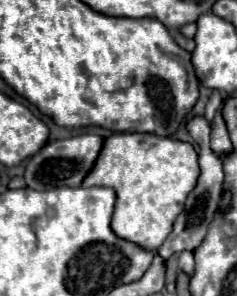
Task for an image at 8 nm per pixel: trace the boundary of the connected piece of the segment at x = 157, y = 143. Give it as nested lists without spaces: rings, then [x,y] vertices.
[[[118,133],[104,137],[100,155],[82,185],[112,187],[116,191],[112,231],[146,251],[158,251],[172,233],[174,219],[184,209],[186,195],[194,189],[198,175],[198,153],[190,143],[150,133]]]

